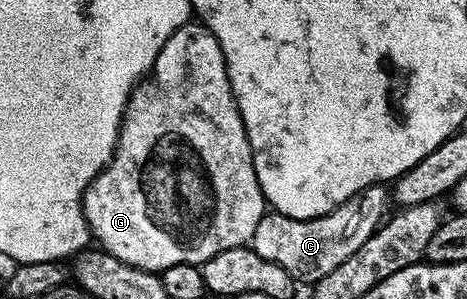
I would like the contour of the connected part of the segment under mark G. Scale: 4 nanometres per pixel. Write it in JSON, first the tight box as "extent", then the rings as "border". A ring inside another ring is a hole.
{"extent":[83,23,264,275],"border":[[[202,23],[182,25],[180,29],[173,31],[173,35],[169,35],[165,47],[161,47],[157,59],[151,64],[151,72],[132,89],[123,112],[123,122],[119,128],[119,138],[111,161],[91,180],[89,187],[83,193],[83,214],[87,225],[91,228],[91,236],[98,242],[104,253],[121,259],[121,263],[159,275],[164,269],[177,267],[177,263],[201,267],[206,261],[213,259],[213,255],[221,255],[221,251],[244,248],[253,239],[253,231],[257,231],[257,223],[261,223],[264,212],[263,192],[257,183],[257,171],[253,163],[245,123],[241,119],[229,83],[225,55],[215,36]]]}

